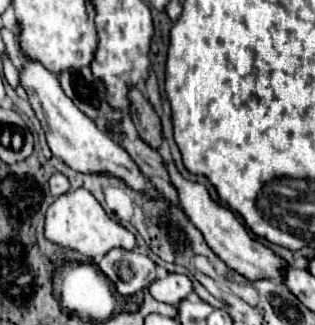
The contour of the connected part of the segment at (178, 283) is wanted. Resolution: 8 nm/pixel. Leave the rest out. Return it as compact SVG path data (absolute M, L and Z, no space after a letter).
M168 273L166 279L156 279L150 285L150 293L156 301L162 303L170 303L170 305L178 305L180 301L184 301L190 293L192 293L192 281L186 275L178 275L178 273Z

